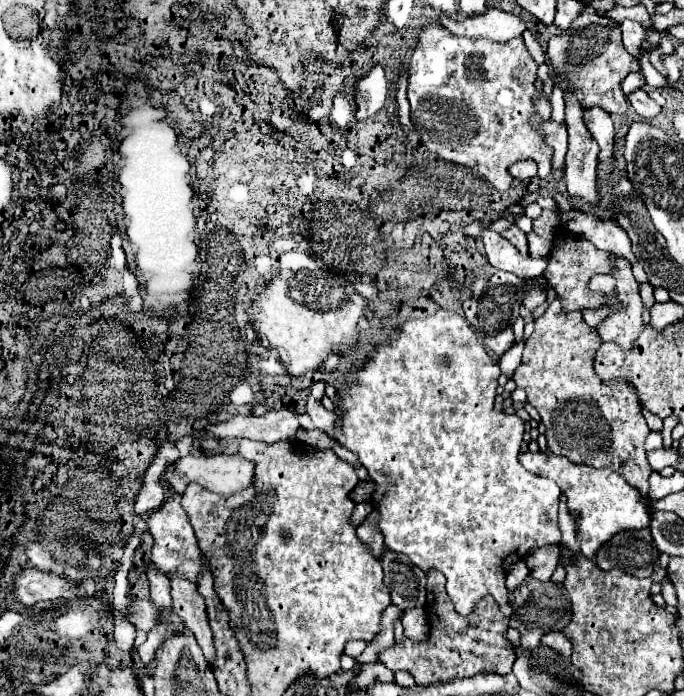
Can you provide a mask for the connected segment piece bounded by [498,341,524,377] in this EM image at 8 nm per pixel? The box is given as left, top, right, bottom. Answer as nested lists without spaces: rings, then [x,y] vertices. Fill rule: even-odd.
[[[524,341],[520,343],[514,343],[512,349],[508,349],[500,359],[498,359],[498,365],[500,365],[500,371],[502,375],[510,377],[514,373],[514,369],[520,365],[520,357],[522,357],[522,349],[524,349]]]

